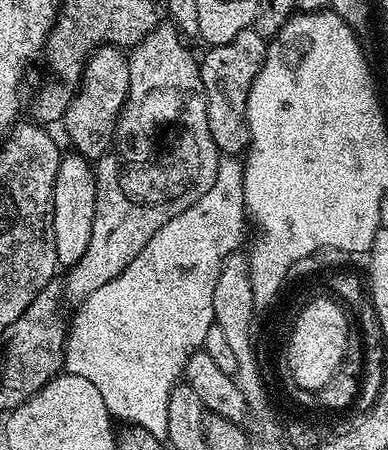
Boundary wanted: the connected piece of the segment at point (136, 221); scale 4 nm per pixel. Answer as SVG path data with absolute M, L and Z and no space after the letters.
M160 23L129 52L130 89L127 90L127 101L116 121L112 147L94 165L95 209L90 245L86 247L82 259L67 270L67 277L62 281L67 304L84 303L91 293L118 277L166 221L189 208L214 185L222 156L210 134L199 62L182 42L183 36L173 24Z

